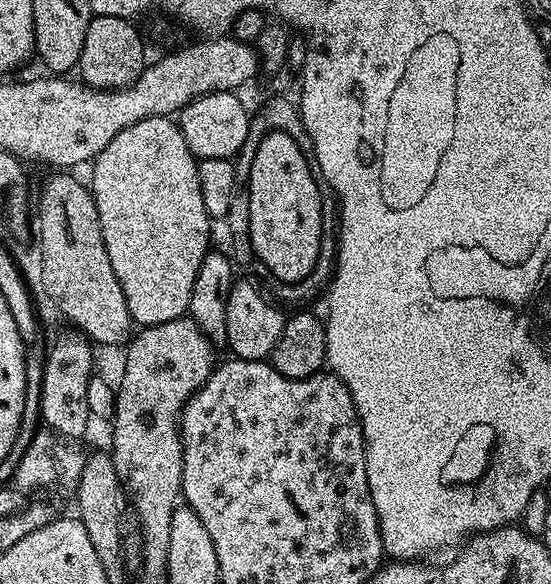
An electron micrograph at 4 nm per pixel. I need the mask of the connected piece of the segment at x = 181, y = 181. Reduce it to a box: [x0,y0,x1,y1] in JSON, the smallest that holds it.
[89,116,212,326]

